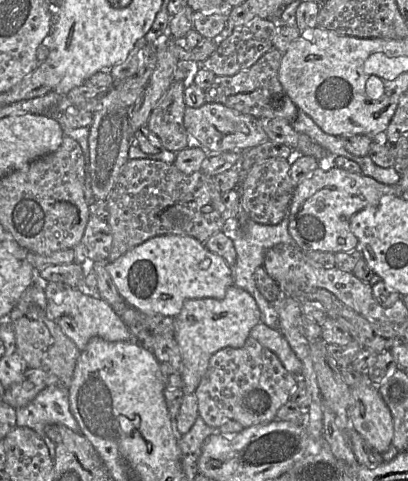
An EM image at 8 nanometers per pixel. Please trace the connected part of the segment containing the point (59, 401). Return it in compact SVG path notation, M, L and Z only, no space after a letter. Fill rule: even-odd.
M46 386L28 405L16 409L16 426L34 430L45 442L54 464L56 443L45 432L50 425L64 425L80 432L79 424L70 411L68 389Z

